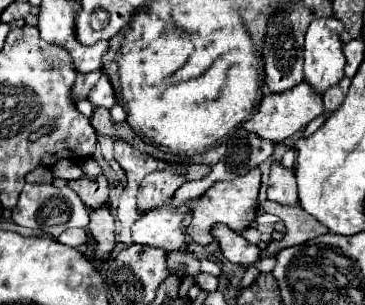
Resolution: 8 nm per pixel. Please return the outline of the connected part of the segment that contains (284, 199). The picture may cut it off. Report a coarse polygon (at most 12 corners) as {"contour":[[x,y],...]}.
{"contour":[[271,165],[267,199],[297,203],[293,169]]}

